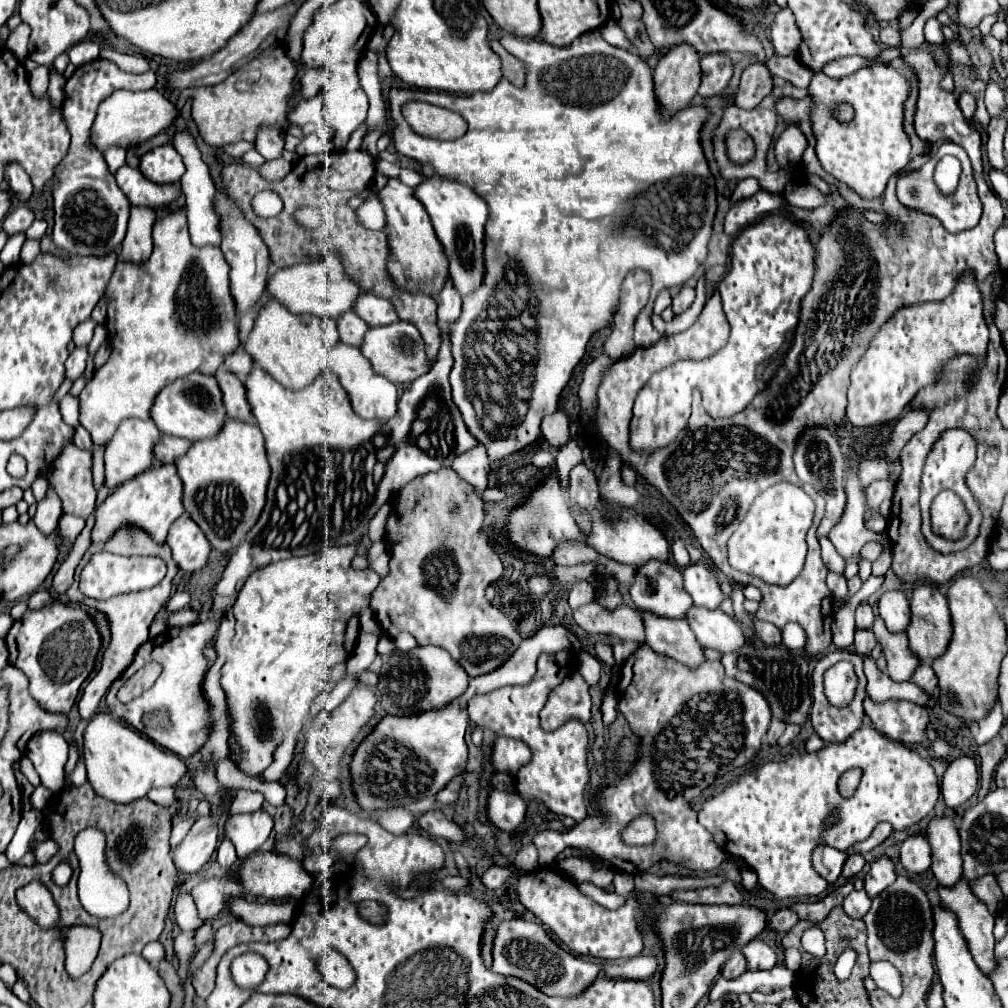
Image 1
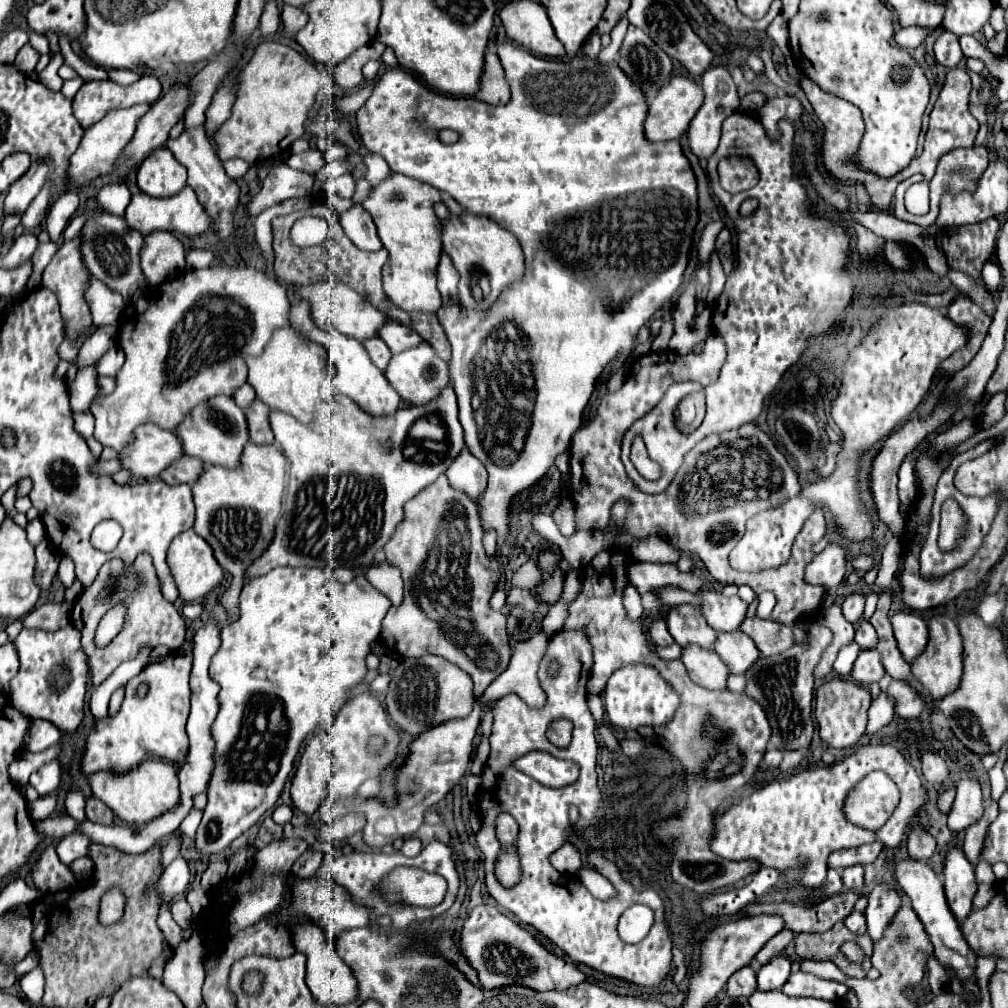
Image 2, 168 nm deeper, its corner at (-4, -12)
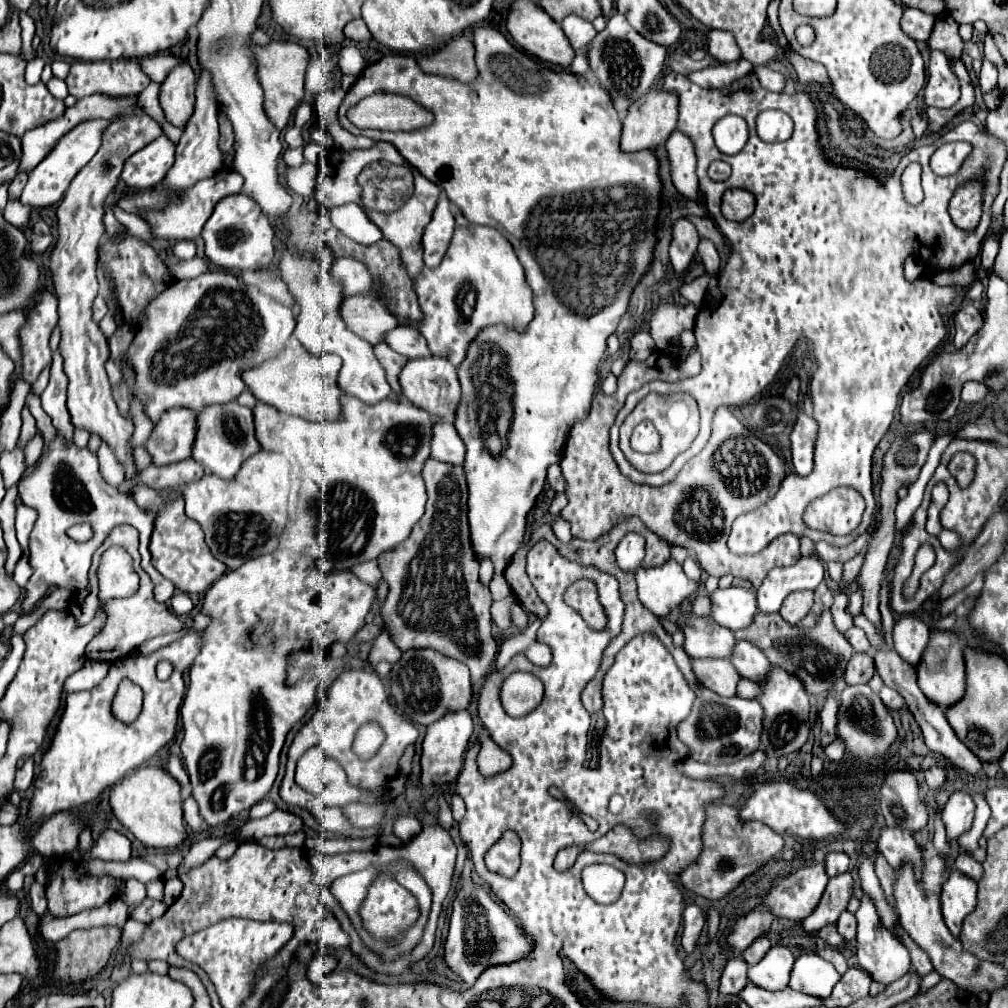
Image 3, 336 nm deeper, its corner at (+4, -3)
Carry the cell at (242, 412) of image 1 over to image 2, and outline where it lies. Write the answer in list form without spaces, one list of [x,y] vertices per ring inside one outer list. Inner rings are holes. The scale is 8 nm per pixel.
[[[259,398],[251,402],[251,406],[245,408],[247,418],[247,430],[249,430],[249,442],[253,444],[273,444],[273,432],[269,428],[269,406],[263,404]]]

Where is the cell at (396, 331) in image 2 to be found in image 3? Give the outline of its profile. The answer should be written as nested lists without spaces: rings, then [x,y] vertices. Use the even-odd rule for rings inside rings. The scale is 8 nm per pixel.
[[[401,325],[395,327],[395,329],[387,335],[385,343],[387,343],[393,351],[405,355],[407,359],[431,357],[429,347],[425,347],[425,339],[421,339],[421,335],[419,335],[419,331],[415,331],[415,327],[401,327]]]

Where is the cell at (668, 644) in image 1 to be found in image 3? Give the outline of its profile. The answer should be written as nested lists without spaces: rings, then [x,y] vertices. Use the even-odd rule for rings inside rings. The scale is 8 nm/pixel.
[[[691,659],[697,681],[721,697],[735,697],[741,675],[729,659]]]

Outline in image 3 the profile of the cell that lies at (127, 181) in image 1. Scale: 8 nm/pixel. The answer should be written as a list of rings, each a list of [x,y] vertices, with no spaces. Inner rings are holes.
[[[223,167],[221,171],[217,171],[217,175],[203,179],[201,183],[195,183],[195,187],[191,187],[185,193],[185,199],[181,199],[181,203],[173,203],[173,207],[167,207],[165,211],[161,211],[161,215],[153,215],[153,219],[147,219],[147,223],[151,223],[157,239],[169,239],[169,241],[197,239],[201,235],[201,227],[213,213],[213,207],[223,197],[237,193],[241,193],[241,175],[237,175],[237,171],[233,171],[231,167]]]

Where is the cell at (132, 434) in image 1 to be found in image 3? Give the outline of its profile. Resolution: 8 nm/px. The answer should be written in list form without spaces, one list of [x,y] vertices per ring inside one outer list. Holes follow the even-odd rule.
[[[185,407],[165,411],[145,445],[155,465],[171,465],[191,457],[197,433],[197,413]]]

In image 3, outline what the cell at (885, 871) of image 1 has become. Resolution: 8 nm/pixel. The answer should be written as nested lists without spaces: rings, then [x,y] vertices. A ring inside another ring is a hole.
[[[869,897],[861,899],[861,907],[855,913],[857,917],[857,961],[859,967],[865,969],[873,981],[879,981],[883,985],[889,985],[897,979],[901,979],[909,969],[911,969],[911,959],[909,951],[905,949],[903,943],[897,943],[885,927],[881,927],[881,919],[877,919],[877,911],[873,911],[873,903],[869,903]]]

